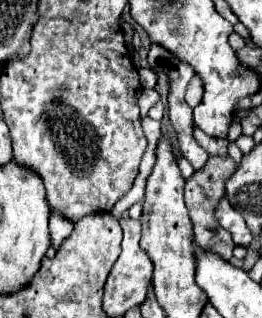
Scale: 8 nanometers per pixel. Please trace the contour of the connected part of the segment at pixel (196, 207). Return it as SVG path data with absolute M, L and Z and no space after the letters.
M210 156L210 160L206 162L206 168L202 172L194 172L194 176L190 180L186 180L186 206L190 210L190 218L192 218L192 224L196 230L194 240L200 248L218 254L224 260L232 258L234 242L232 242L230 232L220 228L212 214L224 196L224 182L226 182L226 178L230 178L234 174L234 170L236 170L236 162L230 156Z

